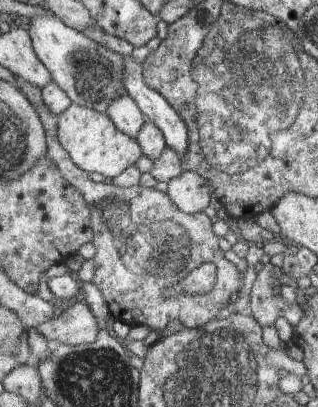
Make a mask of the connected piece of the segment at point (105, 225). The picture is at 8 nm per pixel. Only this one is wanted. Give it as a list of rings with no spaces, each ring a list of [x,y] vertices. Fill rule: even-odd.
[[[138,184],[123,189],[123,214],[117,214],[113,220],[93,220],[93,243],[97,249],[92,258],[95,262],[93,283],[103,294],[113,317],[130,326],[145,324],[160,332],[171,320],[179,320],[184,327],[201,328],[217,318],[243,290],[245,274],[225,258],[221,246],[217,245],[219,237],[213,232],[213,222],[207,232],[203,232],[207,226],[197,222],[181,226],[179,222],[173,222],[173,204],[175,202],[168,192]],[[213,258],[217,260],[212,263],[218,273],[211,290],[198,295],[165,294],[170,287]]]

